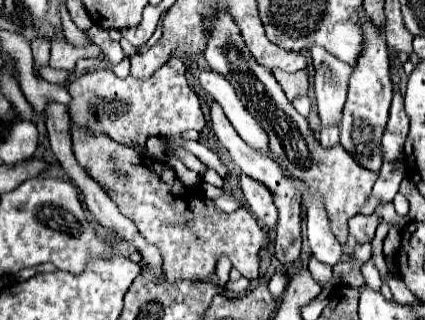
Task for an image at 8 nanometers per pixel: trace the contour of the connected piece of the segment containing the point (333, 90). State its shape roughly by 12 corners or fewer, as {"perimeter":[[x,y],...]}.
{"perimeter":[[310,48],[322,128],[340,122],[352,66]]}

